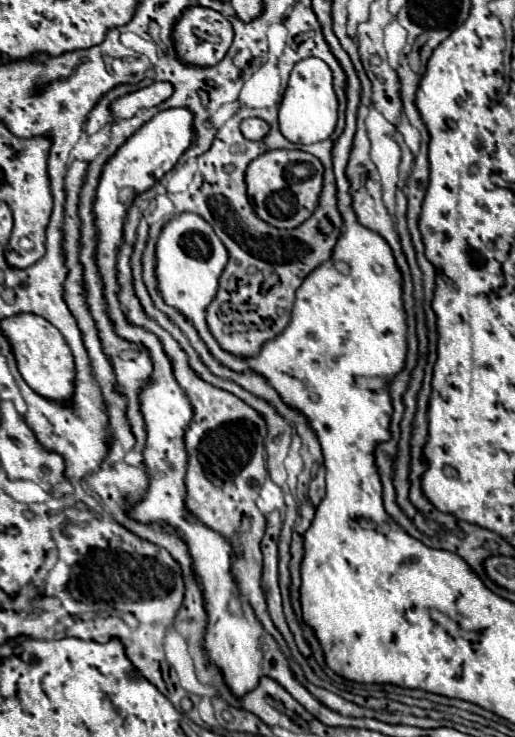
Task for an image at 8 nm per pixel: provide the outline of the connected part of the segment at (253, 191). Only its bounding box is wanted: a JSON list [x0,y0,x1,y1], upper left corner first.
[246,151,322,229]

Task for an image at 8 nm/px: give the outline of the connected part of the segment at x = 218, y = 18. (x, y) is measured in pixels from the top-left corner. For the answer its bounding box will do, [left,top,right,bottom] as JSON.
[172,7,234,67]

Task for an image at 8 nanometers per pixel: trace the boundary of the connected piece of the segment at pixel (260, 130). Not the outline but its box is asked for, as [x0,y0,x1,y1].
[240,119,270,141]

